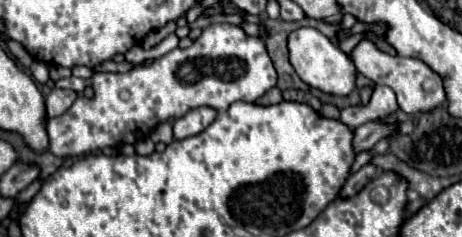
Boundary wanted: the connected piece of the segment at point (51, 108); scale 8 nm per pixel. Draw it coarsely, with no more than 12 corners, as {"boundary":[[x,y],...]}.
{"boundary":[[52,89],[46,97],[48,117],[58,117],[76,101],[72,89]]}

